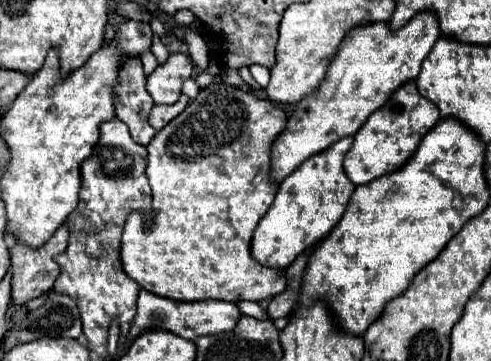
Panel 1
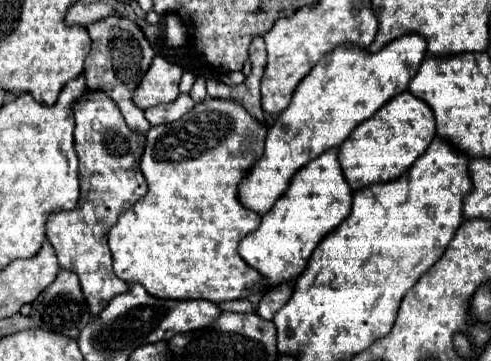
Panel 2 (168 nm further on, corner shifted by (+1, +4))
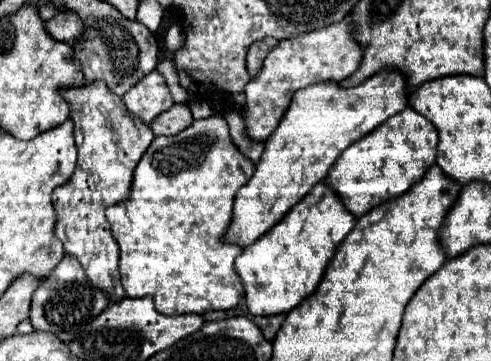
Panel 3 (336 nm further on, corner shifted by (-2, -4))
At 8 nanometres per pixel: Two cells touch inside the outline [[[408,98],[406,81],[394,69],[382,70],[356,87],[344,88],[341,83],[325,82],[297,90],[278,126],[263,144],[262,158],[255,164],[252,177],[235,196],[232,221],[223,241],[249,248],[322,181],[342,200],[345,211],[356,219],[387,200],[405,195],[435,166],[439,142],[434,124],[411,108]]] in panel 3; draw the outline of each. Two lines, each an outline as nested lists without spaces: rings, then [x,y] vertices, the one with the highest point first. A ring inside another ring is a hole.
[[[394,69],[382,70],[356,87],[344,88],[341,83],[325,82],[297,90],[292,95],[292,101],[278,126],[263,144],[262,158],[255,164],[252,177],[242,188],[239,188],[235,196],[232,221],[223,241],[229,245],[239,246],[239,248],[249,248],[270,228],[278,224],[304,196],[308,195],[315,184],[319,184],[326,178],[328,171],[340,154],[346,151],[346,148],[370,134],[394,114],[407,108],[408,98],[406,81],[402,74]]]
[[[408,106],[346,148],[323,182],[342,200],[345,211],[360,219],[379,204],[405,195],[425,177],[429,168],[435,166],[438,142],[434,124]]]

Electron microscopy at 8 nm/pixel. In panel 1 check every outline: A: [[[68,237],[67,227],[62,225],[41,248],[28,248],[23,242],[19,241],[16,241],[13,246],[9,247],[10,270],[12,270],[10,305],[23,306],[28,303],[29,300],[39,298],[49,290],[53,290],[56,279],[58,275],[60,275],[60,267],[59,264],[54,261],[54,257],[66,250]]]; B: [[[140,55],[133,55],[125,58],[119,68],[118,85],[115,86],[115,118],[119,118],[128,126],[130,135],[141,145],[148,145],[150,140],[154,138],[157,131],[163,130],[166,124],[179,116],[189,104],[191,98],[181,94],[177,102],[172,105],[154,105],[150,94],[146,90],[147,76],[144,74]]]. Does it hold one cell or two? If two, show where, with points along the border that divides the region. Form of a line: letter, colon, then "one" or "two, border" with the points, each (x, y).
A: one
B: two, border (154, 105), (150, 109), (147, 119), (157, 130)

